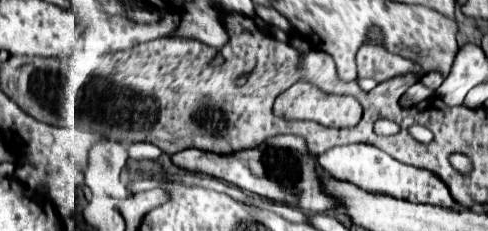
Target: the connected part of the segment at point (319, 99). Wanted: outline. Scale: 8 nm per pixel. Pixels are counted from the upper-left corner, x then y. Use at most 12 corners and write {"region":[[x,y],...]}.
{"region":[[299,79],[273,105],[277,117],[323,117],[351,127],[361,105]]}

